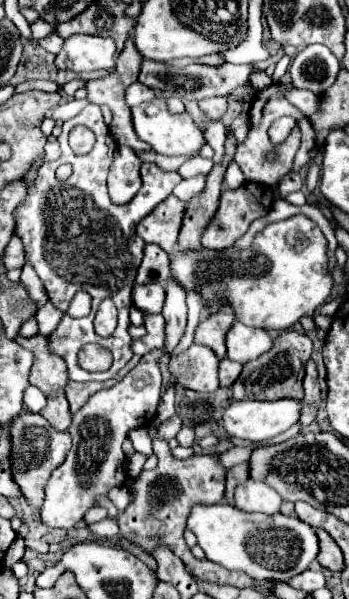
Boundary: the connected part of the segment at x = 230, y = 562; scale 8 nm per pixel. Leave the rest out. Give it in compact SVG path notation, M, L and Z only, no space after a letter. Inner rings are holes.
M193 505L187 529L197 537L205 557L225 569L237 569L249 577L263 581L289 581L291 577L309 569L319 551L319 537L315 529L295 515L255 515L237 509L235 505Z

